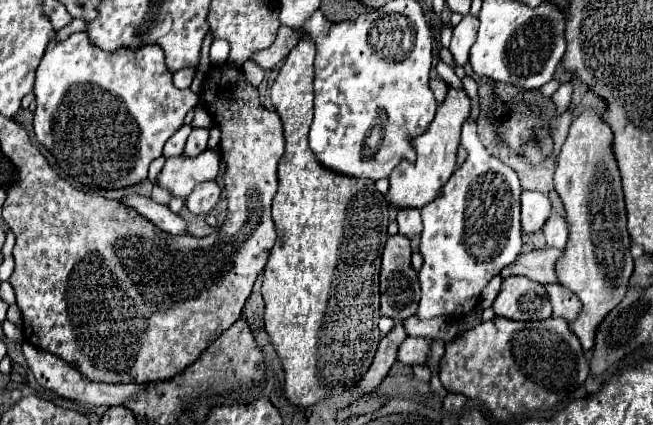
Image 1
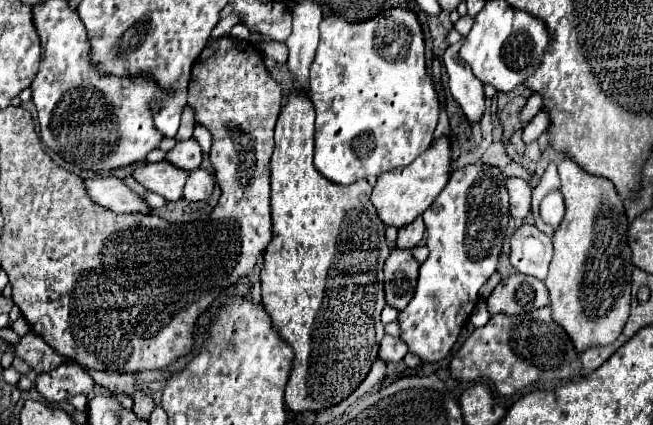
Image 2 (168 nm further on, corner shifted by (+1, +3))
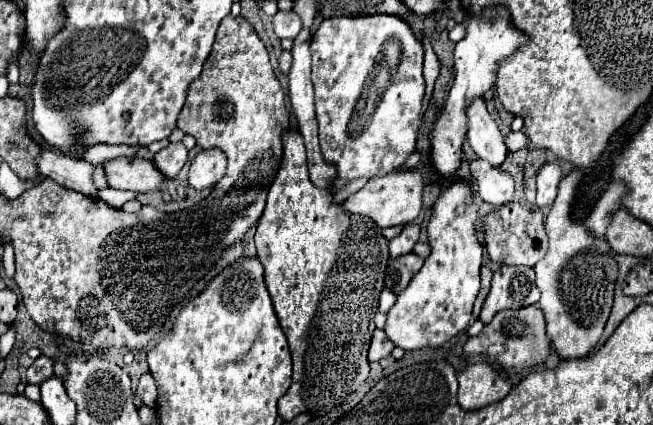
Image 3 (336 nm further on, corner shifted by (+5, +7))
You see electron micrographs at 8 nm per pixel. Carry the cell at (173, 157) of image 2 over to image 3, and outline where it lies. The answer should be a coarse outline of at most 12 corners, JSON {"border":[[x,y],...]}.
{"border":[[175,142],[155,154],[163,174],[175,178],[189,150]]}

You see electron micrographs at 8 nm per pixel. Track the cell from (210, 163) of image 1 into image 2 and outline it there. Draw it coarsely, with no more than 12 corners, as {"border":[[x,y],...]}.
{"border":[[165,160],[133,170],[143,188],[179,200],[187,174]]}

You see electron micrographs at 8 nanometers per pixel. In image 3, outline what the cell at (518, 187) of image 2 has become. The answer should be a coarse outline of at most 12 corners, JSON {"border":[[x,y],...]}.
{"border":[[485,160],[471,162],[477,192],[491,206],[513,200],[515,184]]}

